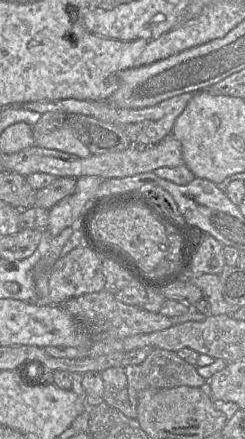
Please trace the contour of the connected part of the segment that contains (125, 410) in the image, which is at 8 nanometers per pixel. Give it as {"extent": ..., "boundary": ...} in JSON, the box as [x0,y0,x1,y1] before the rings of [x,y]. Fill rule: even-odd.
{"extent":[101,348,207,419],"boundary":[[[154,348],[138,365],[111,367],[101,372],[104,382],[103,400],[129,418],[137,419],[138,394],[148,388],[174,388],[179,386],[206,387],[207,380],[197,372],[197,366],[180,358],[177,351]]]}

